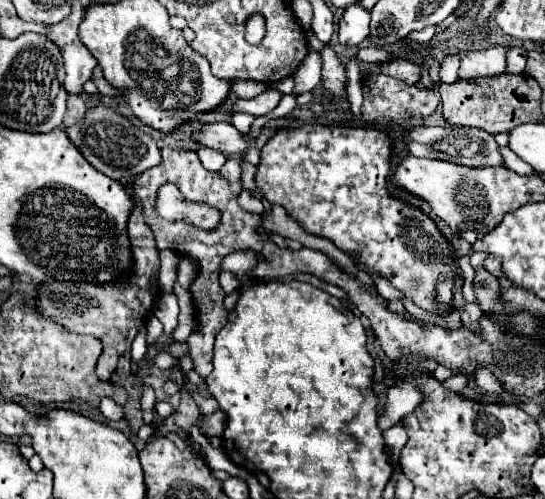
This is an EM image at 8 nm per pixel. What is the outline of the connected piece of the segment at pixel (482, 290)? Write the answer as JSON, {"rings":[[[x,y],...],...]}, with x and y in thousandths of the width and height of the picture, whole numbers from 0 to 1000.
{"rings":[[[868,507],[864,511],[864,531],[875,543],[872,547],[872,563],[868,563],[875,607],[886,615],[886,623],[901,623],[901,615],[905,615],[905,623],[916,627],[919,623],[919,607],[916,607],[916,599],[908,599],[908,595],[916,595],[912,591],[916,571],[908,563],[908,555],[897,555],[897,547],[886,535],[886,523],[890,523],[890,507]]]}

